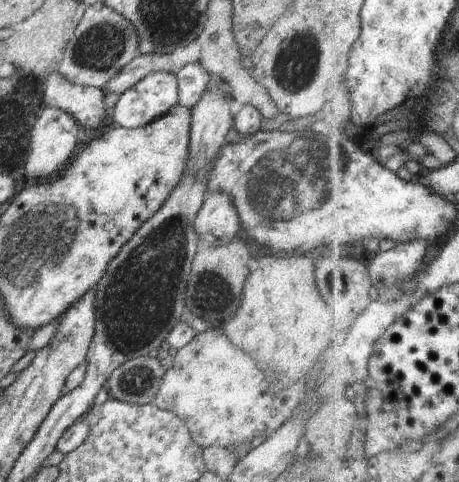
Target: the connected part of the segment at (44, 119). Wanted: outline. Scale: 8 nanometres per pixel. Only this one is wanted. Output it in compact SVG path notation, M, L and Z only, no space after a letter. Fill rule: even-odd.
M43 105L42 114L38 115L38 120L32 128L32 150L26 162L26 176L30 176L30 181L43 180L44 176L52 178L60 172L62 166L67 165L70 156L76 152L78 140L79 124L75 118L61 108Z

